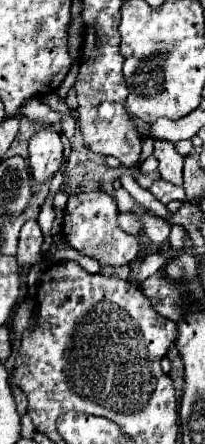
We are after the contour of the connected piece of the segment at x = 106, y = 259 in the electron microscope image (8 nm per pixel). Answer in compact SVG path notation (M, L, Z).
M78 192L68 198L64 210L64 238L70 242L72 248L80 250L82 254L96 258L102 266L124 266L134 260L138 254L138 242L134 236L126 234L116 224L116 202L106 192Z

